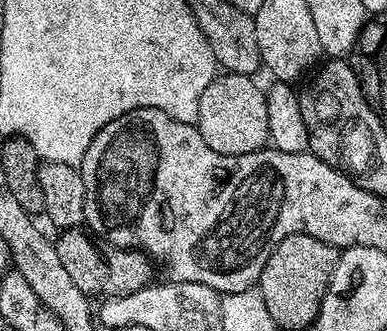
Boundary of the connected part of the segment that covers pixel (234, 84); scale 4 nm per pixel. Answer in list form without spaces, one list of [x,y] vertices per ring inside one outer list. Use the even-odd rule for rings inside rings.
[[[219,73],[210,82],[208,89],[204,89],[200,96],[196,126],[208,149],[225,155],[243,155],[261,151],[269,144],[266,91],[258,88],[254,82],[248,75]]]

